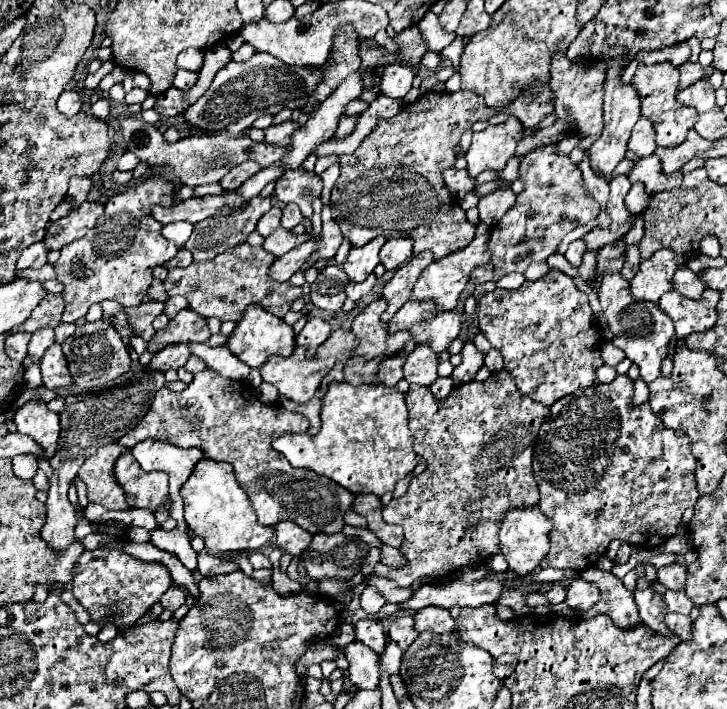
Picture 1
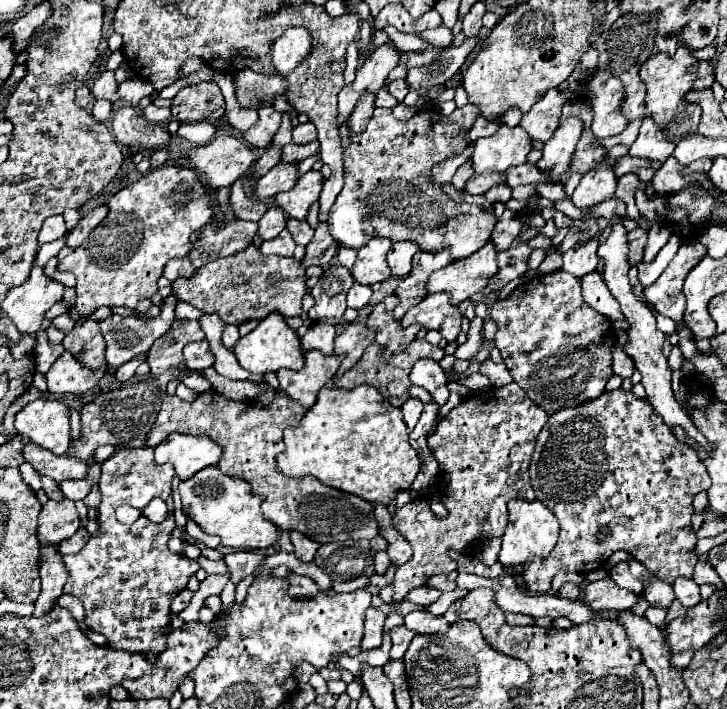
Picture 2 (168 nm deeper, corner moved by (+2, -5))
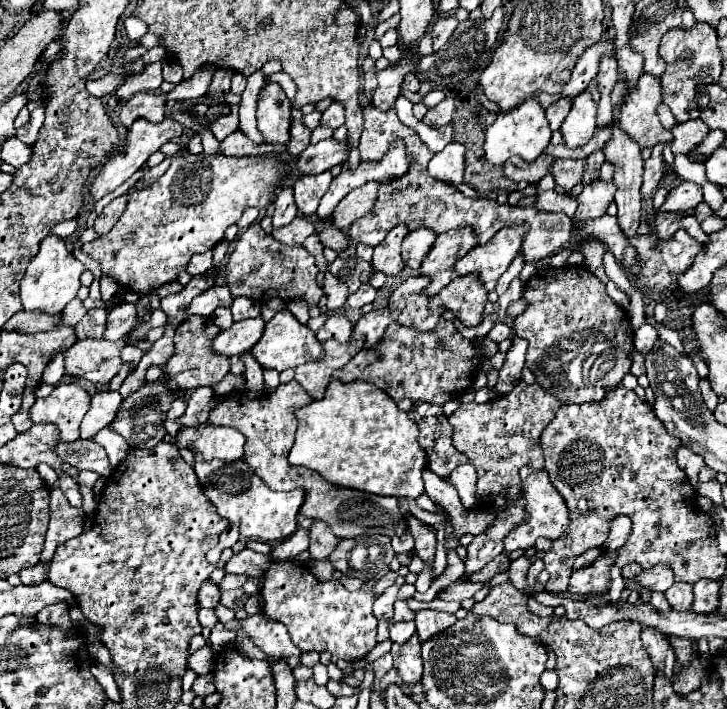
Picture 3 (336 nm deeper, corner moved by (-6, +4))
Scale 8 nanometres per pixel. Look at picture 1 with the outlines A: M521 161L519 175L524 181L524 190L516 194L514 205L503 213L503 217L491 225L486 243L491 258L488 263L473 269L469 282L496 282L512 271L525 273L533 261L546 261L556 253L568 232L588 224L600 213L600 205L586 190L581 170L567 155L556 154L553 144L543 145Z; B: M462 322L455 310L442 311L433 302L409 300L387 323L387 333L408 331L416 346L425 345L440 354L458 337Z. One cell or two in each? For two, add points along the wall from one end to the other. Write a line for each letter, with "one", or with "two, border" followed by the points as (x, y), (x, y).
A: one
B: one

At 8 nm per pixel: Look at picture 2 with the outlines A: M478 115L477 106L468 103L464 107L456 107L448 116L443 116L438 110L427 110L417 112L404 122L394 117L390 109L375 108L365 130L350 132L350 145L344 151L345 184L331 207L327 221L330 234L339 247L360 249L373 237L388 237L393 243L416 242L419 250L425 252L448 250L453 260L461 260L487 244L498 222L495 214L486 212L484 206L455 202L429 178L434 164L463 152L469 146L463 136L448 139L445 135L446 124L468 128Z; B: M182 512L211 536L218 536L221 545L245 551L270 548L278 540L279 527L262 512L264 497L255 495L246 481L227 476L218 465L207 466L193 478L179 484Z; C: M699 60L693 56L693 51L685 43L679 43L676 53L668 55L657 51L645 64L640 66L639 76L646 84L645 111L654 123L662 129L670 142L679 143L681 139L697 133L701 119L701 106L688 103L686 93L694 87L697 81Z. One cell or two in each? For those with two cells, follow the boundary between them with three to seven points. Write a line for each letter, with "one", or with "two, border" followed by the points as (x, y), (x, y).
A: one
B: one
C: one

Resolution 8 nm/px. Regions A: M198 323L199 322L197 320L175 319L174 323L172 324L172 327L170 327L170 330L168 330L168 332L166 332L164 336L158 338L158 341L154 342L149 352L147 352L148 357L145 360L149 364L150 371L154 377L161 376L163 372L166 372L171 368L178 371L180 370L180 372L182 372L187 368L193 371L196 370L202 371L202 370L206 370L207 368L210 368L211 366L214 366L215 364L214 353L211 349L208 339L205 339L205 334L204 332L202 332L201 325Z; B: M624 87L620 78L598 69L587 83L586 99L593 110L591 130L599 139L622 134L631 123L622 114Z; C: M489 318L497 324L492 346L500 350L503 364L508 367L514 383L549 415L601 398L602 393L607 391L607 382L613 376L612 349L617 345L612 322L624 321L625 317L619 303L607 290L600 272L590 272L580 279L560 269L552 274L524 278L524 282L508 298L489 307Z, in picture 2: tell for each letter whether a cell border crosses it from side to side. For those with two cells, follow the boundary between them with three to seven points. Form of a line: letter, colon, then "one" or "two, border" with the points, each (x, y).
A: two, border (205, 339), (191, 341), (182, 350), (187, 367)
B: one
C: two, border (581, 279), (581, 295), (594, 309), (603, 313), (611, 322)

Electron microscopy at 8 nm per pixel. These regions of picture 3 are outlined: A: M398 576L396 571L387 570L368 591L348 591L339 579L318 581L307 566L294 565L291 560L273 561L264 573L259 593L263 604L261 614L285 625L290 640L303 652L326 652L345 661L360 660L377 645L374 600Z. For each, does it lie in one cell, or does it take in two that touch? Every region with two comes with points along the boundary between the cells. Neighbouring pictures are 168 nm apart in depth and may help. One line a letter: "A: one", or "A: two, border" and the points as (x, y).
A: one

